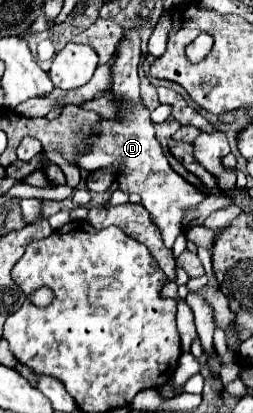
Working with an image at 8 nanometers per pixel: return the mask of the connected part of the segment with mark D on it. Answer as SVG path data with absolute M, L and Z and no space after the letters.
M129 31L125 35L125 43L121 43L121 51L117 53L117 63L113 65L113 95L121 99L121 119L119 121L103 121L99 129L99 137L93 141L93 149L87 155L81 155L77 159L77 165L87 171L95 171L101 167L119 165L117 183L119 189L129 193L137 193L141 197L141 203L147 207L147 211L153 215L153 221L157 227L161 227L163 241L167 247L173 247L175 239L185 231L183 217L187 209L195 209L205 197L207 191L197 189L189 181L185 181L179 173L175 173L161 149L161 143L155 137L153 121L149 119L149 111L141 105L139 97L139 75L137 67L141 61L141 49L139 49L139 33Z

